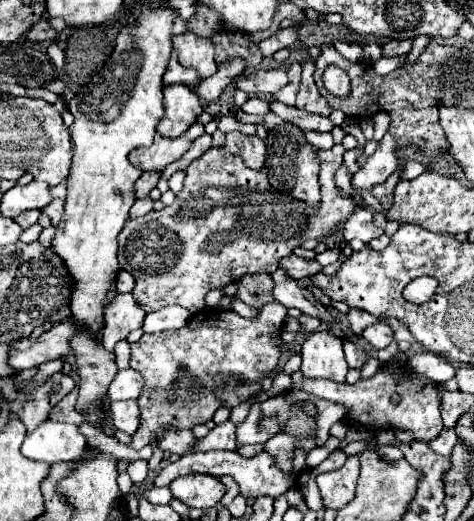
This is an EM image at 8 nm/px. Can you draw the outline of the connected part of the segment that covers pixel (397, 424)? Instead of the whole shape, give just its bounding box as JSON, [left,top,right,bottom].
[301,362,445,442]

